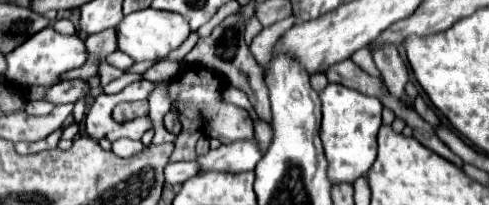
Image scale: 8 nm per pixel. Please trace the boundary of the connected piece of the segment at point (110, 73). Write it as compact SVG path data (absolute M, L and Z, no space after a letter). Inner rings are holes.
M101 61L101 85L107 85L109 81L113 81L113 79L117 79L121 75L125 75L125 71L121 71L117 67L111 67L105 61Z

